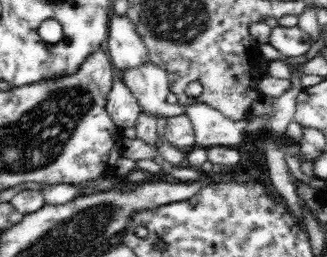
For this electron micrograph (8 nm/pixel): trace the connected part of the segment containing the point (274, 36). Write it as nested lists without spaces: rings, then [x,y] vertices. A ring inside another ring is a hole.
[[[297,25],[293,27],[275,27],[270,36],[269,44],[275,47],[281,56],[301,56],[311,48],[311,35]]]

